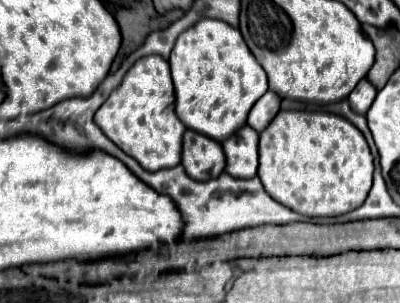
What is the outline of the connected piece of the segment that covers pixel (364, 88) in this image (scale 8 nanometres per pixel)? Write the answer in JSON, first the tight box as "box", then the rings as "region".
{"box":[348,80,376,114],"region":[[[362,80],[362,84],[358,84],[358,88],[354,88],[354,92],[350,92],[348,102],[350,102],[350,108],[354,108],[354,112],[366,114],[368,108],[372,106],[374,98],[376,98],[376,88],[368,80]]]}

